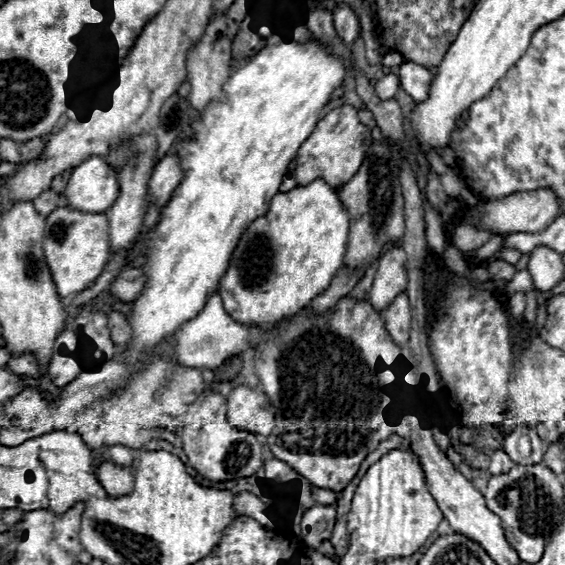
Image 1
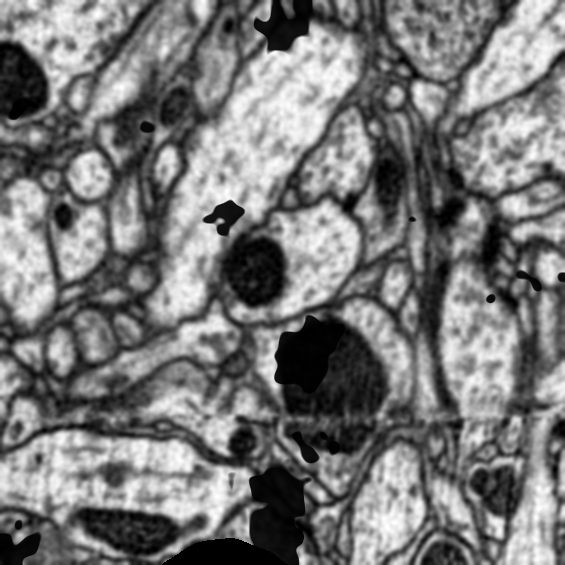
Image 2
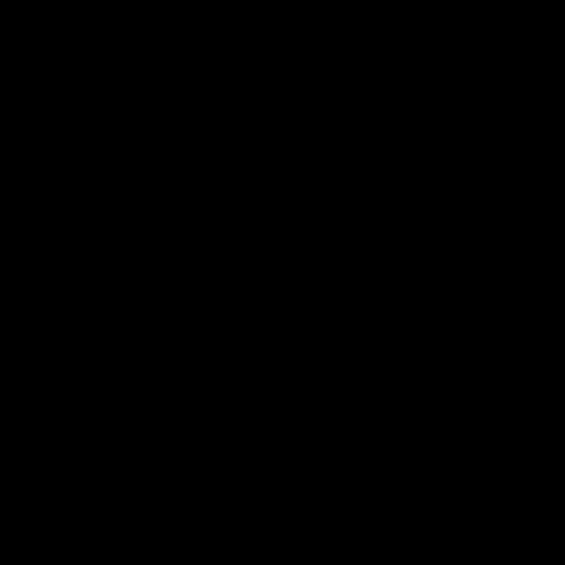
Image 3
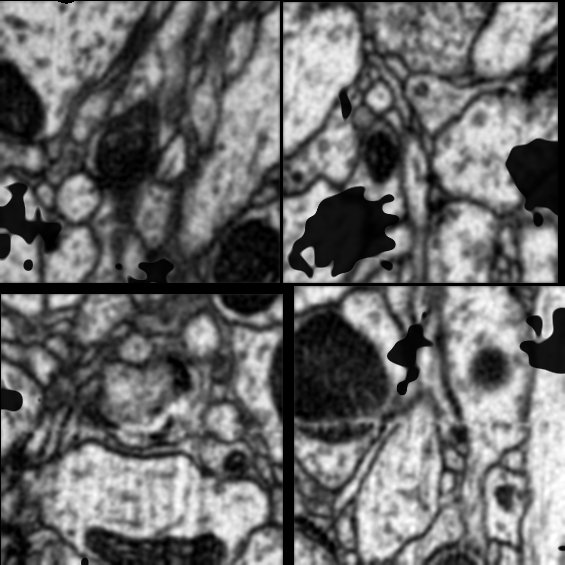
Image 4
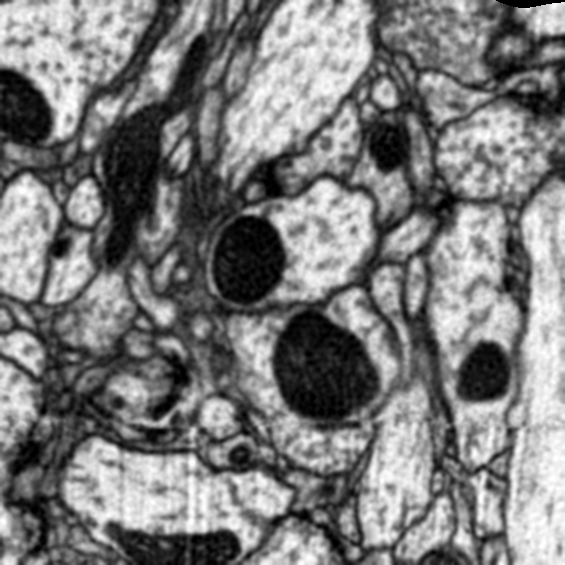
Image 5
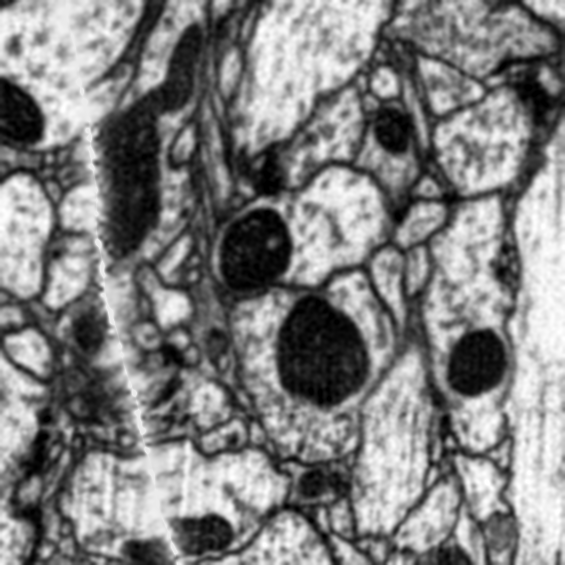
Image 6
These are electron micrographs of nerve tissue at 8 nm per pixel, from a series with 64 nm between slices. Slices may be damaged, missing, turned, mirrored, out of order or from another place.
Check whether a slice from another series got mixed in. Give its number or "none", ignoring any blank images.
none

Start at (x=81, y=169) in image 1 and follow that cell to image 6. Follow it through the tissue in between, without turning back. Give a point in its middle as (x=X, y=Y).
(x=80, y=210)

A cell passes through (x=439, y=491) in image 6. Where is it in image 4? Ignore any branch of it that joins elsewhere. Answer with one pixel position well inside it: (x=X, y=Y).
(x=447, y=528)

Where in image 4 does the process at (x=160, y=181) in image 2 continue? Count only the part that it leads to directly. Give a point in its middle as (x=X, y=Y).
(x=173, y=161)

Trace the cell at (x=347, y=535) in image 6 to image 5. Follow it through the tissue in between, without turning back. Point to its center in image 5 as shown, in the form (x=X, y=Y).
(x=348, y=523)

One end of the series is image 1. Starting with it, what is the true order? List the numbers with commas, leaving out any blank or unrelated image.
1, 2, 4, 5, 6

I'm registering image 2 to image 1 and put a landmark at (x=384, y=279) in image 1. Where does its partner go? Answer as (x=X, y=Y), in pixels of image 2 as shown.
(x=391, y=285)

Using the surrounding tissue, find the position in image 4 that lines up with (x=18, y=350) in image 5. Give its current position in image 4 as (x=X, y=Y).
(x=24, y=357)

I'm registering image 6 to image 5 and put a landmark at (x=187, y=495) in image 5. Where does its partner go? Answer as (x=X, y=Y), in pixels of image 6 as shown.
(x=176, y=481)

